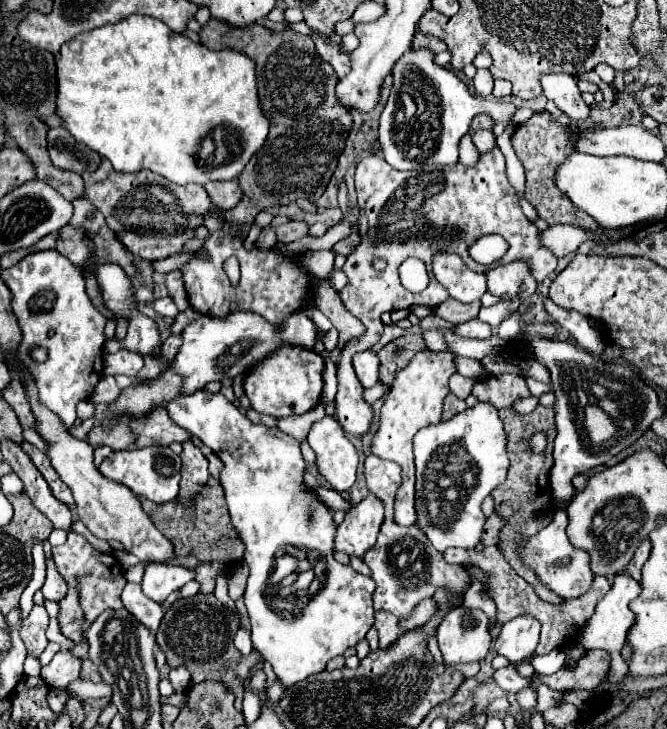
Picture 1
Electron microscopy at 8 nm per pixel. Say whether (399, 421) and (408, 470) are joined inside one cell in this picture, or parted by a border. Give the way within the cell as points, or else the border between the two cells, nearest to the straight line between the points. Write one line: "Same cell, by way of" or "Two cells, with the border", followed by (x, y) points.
Same cell, by way of (396, 446)

